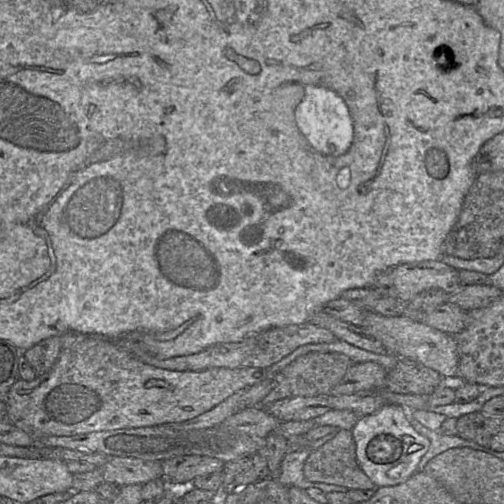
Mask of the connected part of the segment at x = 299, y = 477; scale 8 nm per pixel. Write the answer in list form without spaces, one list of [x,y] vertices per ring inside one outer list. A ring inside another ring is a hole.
[[[303,448],[296,452],[287,454],[281,462],[277,481],[287,487],[296,486],[305,490],[311,487],[318,488],[325,493],[346,493],[348,489],[344,486],[319,482],[310,482],[305,478],[303,469],[310,453],[310,449]]]

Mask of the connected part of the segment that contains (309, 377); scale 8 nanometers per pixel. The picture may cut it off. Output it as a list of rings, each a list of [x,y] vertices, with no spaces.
[[[311,352],[300,356],[276,374],[276,386],[262,399],[259,407],[266,408],[278,400],[294,396],[329,395],[354,363],[349,356],[341,353]]]

